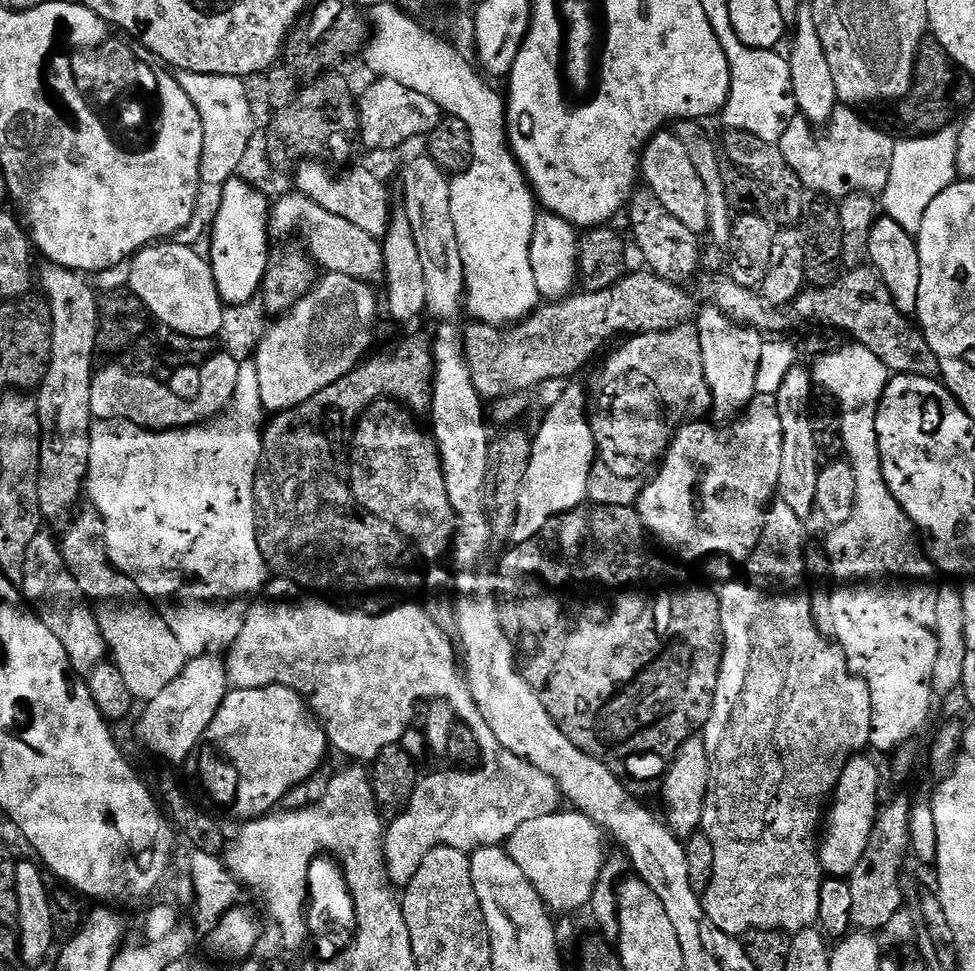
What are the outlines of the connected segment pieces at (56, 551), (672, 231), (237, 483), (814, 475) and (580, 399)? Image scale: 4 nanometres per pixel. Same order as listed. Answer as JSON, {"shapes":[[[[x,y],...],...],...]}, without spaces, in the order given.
{"shapes":[[[[47,534],[36,536],[34,542],[26,546],[22,595],[40,620],[46,622],[50,630],[54,630],[54,638],[62,642],[73,673],[86,674],[94,666],[105,663],[104,635],[96,621],[93,605],[84,599],[82,590],[78,590],[78,582],[74,582],[74,574],[70,574],[66,566],[59,543],[55,539],[51,540]]],[[[647,190],[633,191],[630,203],[626,208],[626,216],[632,223],[632,236],[644,255],[649,269],[663,280],[670,280],[673,284],[683,285],[700,268],[700,240],[701,237],[691,232],[683,222],[678,222],[653,192]]],[[[244,362],[238,370],[238,390],[234,390],[232,403],[228,405],[223,415],[203,426],[179,430],[149,430],[140,428],[137,424],[130,424],[127,420],[96,420],[92,425],[86,496],[87,499],[88,496],[92,499],[89,500],[91,507],[95,508],[104,520],[104,545],[108,556],[115,568],[130,577],[138,586],[138,590],[142,590],[145,598],[152,601],[156,611],[170,626],[170,630],[174,630],[174,638],[178,638],[178,646],[182,646],[185,657],[203,656],[209,650],[215,649],[212,648],[215,644],[227,645],[235,640],[244,625],[244,616],[248,613],[250,601],[259,597],[269,583],[268,565],[262,558],[262,550],[258,550],[254,502],[254,478],[260,465],[264,441],[262,429],[265,424],[266,409],[262,402],[262,389],[258,387],[258,370],[255,363]]],[[[792,368],[784,376],[780,389],[774,392],[778,402],[778,418],[782,418],[782,474],[778,499],[786,502],[794,514],[805,522],[811,521],[816,512],[818,494],[818,474],[822,467],[822,453],[818,443],[818,429],[812,415],[814,381],[811,371],[805,368]]],[[[572,384],[556,400],[556,405],[544,416],[540,429],[535,430],[532,436],[532,453],[527,467],[526,476],[522,480],[522,488],[518,493],[517,517],[510,531],[513,545],[526,542],[546,526],[555,516],[561,516],[563,512],[573,512],[588,500],[588,483],[592,477],[592,465],[596,463],[596,439],[592,433],[592,421],[589,412],[589,397]]]]}

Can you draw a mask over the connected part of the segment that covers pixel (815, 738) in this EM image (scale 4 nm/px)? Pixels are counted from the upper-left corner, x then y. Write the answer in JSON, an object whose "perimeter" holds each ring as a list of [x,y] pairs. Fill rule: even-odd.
{"perimeter":[[[728,582],[719,589],[722,610],[722,634],[724,653],[718,674],[718,686],[714,706],[707,724],[702,729],[706,742],[706,754],[710,758],[710,786],[706,794],[706,806],[702,814],[702,832],[714,846],[714,878],[702,894],[704,913],[710,922],[728,936],[744,937],[748,932],[782,932],[795,934],[804,928],[813,927],[818,921],[818,894],[822,883],[822,869],[818,851],[818,833],[822,828],[822,817],[826,812],[832,791],[836,789],[842,770],[853,756],[863,753],[870,745],[872,729],[872,703],[870,690],[861,676],[850,670],[844,649],[839,643],[824,636],[812,617],[812,602],[804,596],[771,596],[744,584]]]}

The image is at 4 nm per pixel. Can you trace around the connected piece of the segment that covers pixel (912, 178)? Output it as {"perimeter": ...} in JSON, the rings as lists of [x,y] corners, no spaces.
{"perimeter":[[[944,128],[932,136],[920,140],[899,139],[894,150],[894,159],[888,184],[880,196],[880,204],[885,215],[888,215],[907,233],[916,235],[920,232],[922,218],[930,203],[942,190],[955,183],[958,173],[957,166],[957,138],[959,131]]]}

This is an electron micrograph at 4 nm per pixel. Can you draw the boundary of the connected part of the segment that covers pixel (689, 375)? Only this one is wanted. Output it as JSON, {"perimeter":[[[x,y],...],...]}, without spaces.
{"perimeter":[[[683,322],[664,331],[635,333],[624,344],[632,348],[632,356],[636,356],[640,372],[644,372],[644,376],[652,376],[652,380],[656,380],[656,392],[668,400],[668,424],[672,424],[672,416],[676,416],[677,424],[682,425],[692,419],[705,417],[702,415],[711,411],[713,395],[706,382],[702,344],[695,323]]]}

